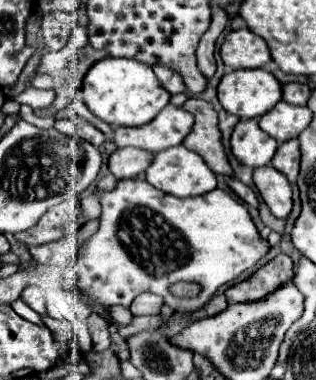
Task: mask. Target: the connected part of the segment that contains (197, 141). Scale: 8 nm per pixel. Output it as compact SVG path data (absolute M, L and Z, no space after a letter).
M191 97L185 105L183 105L189 113L195 115L195 125L193 131L185 137L183 145L191 151L195 151L197 155L201 155L205 159L205 163L223 177L231 177L233 169L229 165L229 157L223 149L223 141L221 141L221 131L219 131L219 119L217 119L217 111L213 109L211 103L203 101L203 99L195 99Z

